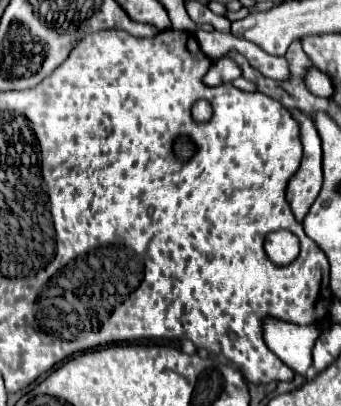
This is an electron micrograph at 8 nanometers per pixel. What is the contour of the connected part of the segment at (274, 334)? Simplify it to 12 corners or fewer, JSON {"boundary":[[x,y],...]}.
{"boundary":[[265,321],[265,341],[295,373],[311,367],[315,327]]}

